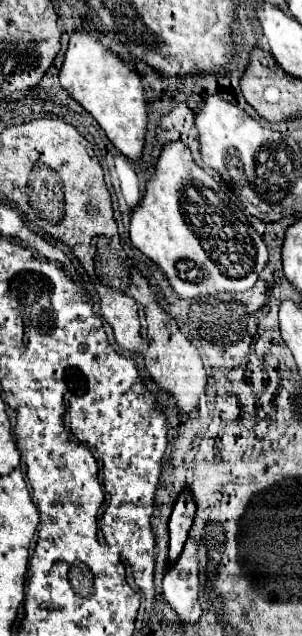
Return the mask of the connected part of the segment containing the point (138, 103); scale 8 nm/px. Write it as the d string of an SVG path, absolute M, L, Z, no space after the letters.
M84 23L84 29L70 37L66 59L60 69L60 85L98 121L106 137L124 157L134 163L142 159L148 115L140 77L118 55L104 49L96 27L88 27L88 23Z

